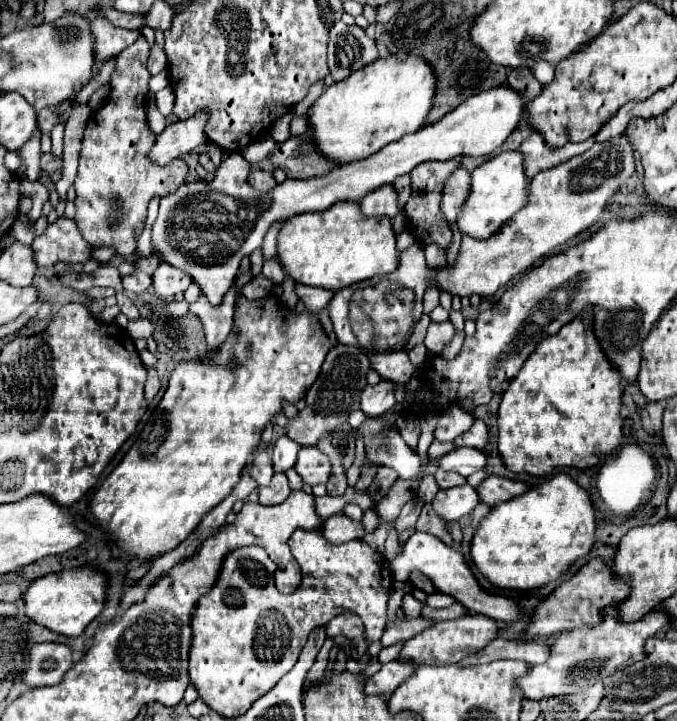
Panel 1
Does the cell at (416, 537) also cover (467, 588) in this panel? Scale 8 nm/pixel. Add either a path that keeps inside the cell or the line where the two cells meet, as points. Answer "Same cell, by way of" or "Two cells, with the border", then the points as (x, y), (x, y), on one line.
Same cell, by way of (426, 540), (457, 583)

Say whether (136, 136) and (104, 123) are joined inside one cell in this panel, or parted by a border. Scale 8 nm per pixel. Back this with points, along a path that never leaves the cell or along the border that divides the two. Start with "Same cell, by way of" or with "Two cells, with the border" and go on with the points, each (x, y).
Same cell, by way of (131, 134), (119, 145)

